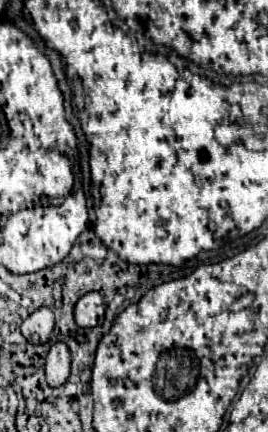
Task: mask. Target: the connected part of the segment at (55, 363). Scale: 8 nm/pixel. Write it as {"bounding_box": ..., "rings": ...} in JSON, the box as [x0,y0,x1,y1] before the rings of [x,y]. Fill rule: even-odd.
{"bounding_box":[46,342,70,386],"rings":[[[56,342],[46,354],[46,380],[50,386],[62,386],[68,376],[70,376],[70,350],[64,342]]]}

